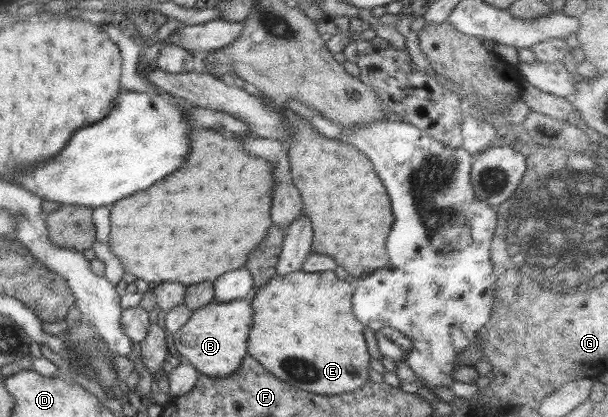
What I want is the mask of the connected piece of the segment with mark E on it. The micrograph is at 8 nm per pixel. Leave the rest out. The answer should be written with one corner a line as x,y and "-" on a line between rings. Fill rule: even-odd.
333,271
325,272
289,272
285,276
271,276
262,288
253,288
250,297
251,309
253,310
252,324
250,325
250,332
247,337
247,353
251,356
264,370
271,373
279,380
290,384
292,387
298,388
305,392
312,392
317,395
337,395
343,392
353,392
355,388
359,388
368,380
369,359
367,348
365,347
365,338
363,338
363,326
355,319
352,314
352,293
354,292
354,285
351,279
340,280

